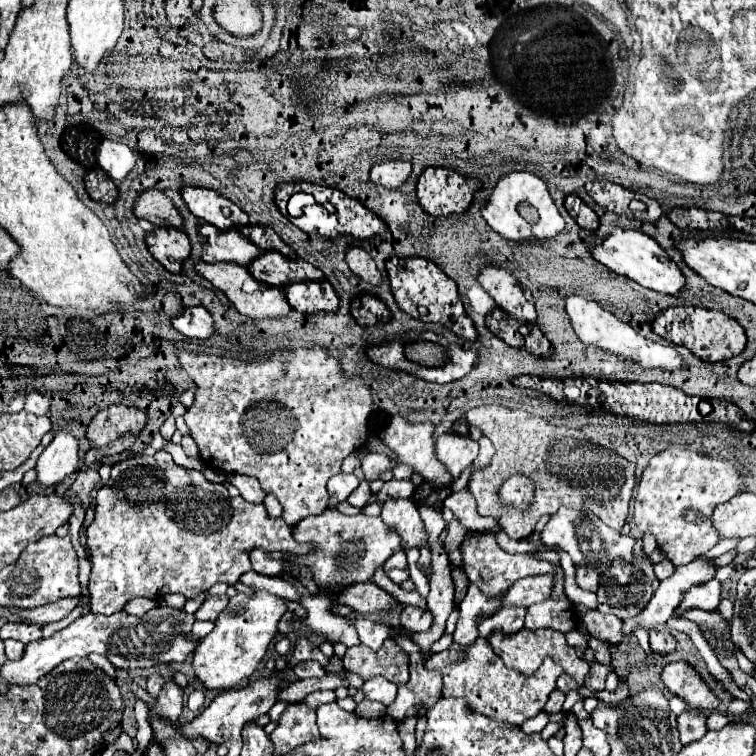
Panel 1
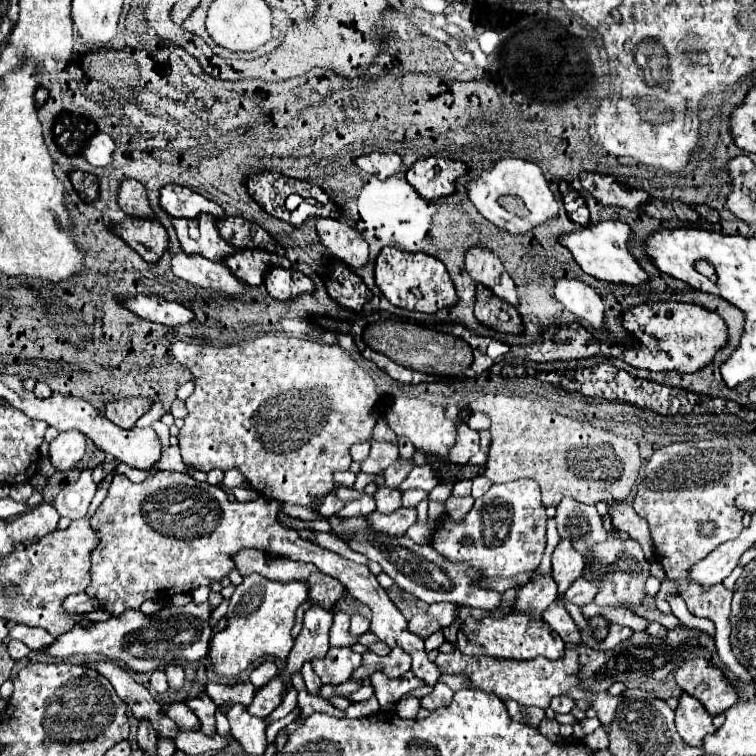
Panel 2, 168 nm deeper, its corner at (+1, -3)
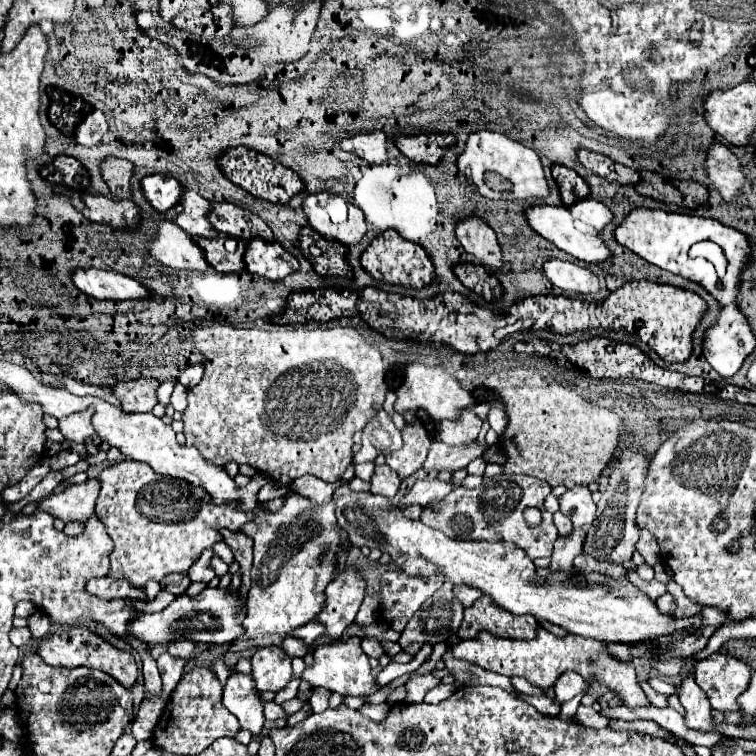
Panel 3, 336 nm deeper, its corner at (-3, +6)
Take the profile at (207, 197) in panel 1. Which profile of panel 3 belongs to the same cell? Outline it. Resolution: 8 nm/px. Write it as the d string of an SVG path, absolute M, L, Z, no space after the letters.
M149 175L141 181L147 201L153 205L155 211L167 211L179 203L183 197L183 183L179 183L175 177L167 175Z

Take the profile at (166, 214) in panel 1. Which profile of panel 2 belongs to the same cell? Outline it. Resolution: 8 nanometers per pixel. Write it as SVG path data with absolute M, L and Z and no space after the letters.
M129 178L121 180L117 202L127 216L153 218L153 212L149 208L149 200L145 194L145 186L139 184L137 180L129 180Z

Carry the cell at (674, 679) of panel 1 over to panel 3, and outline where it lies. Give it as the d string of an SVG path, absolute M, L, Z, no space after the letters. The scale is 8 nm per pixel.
M713 653L695 663L695 681L717 711L737 711L737 697L747 689L749 679L751 669L727 653Z

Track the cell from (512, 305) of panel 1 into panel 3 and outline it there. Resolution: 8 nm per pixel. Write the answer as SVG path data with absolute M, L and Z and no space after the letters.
M471 217L461 221L455 229L459 243L465 247L467 253L475 255L481 265L489 267L491 271L499 271L503 267L503 253L497 243L493 229L479 217Z

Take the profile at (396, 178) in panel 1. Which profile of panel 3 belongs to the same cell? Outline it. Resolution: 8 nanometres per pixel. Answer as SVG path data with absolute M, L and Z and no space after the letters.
M373 131L355 137L347 137L339 143L343 151L351 151L369 163L385 163L387 161L387 135Z

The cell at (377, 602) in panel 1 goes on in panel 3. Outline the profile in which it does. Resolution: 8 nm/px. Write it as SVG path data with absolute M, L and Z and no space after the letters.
M223 529L223 541L231 547L235 561L241 567L241 577L243 577L241 585L249 587L249 581L251 581L249 571L253 565L253 541L251 541L251 537L247 537L245 533L231 533L231 531Z

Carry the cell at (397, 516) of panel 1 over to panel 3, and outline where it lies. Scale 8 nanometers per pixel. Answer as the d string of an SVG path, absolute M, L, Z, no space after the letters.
M377 465L375 467L375 473L371 477L371 493L393 499L399 491L399 485L401 485L401 479L393 469L389 469L387 465Z

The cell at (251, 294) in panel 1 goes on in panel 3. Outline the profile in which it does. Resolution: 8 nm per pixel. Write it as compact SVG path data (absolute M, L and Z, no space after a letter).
M163 221L157 239L147 245L151 255L171 269L191 269L207 271L211 265L205 259L205 251L193 241L193 237L179 229L171 221Z

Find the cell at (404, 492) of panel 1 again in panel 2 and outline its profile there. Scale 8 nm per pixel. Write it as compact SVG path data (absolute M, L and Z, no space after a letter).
M423 464L423 466L415 466L411 470L407 480L401 484L401 492L411 490L411 488L421 488L425 492L431 492L437 484L439 484L439 478L437 478L435 470L429 464Z

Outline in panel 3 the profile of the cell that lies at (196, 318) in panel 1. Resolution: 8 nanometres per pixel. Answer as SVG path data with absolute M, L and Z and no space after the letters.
M79 269L73 273L73 283L85 293L95 299L151 299L153 293L141 281L131 279L127 275L103 269Z

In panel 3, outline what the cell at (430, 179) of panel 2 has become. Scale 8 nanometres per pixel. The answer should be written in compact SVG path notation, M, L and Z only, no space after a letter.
M415 135L415 137L397 137L397 147L415 163L437 165L445 155L445 147L435 143L435 135Z

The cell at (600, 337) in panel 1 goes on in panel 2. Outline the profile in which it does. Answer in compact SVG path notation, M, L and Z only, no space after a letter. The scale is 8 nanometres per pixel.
M557 278L555 280L555 294L557 300L573 312L577 318L583 318L589 328L599 328L603 326L603 302L599 294L583 284L577 278Z

